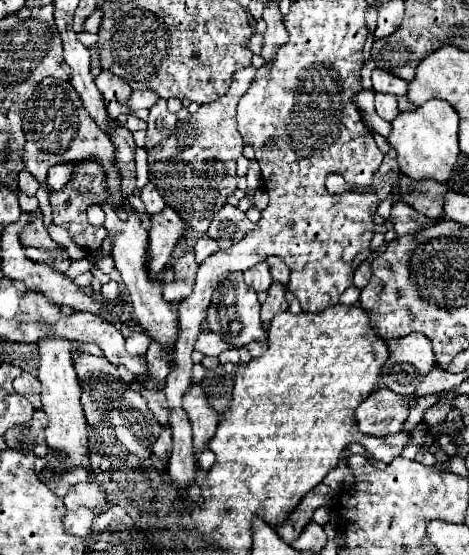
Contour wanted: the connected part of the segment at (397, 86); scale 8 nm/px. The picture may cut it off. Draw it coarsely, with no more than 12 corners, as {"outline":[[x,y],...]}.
{"outline":[[382,70],[372,72],[376,92],[402,96],[408,82]]}

